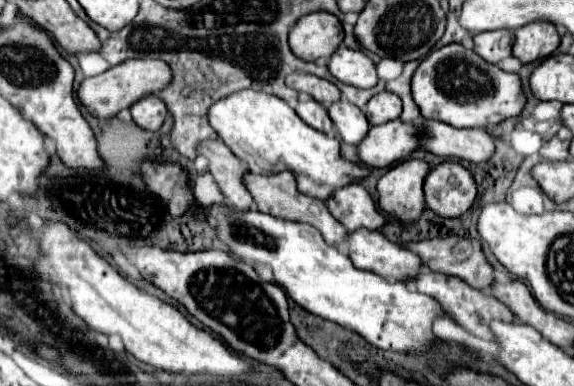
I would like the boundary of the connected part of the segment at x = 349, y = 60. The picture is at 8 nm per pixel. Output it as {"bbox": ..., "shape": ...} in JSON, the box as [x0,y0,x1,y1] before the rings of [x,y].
{"bbox":[329,46,377,88],"shape":[[[339,46],[339,50],[329,60],[331,74],[355,88],[373,88],[377,84],[377,68],[375,62],[361,50],[351,50],[347,46]]]}

